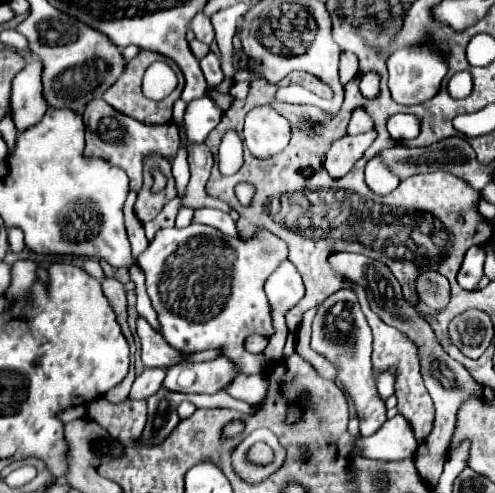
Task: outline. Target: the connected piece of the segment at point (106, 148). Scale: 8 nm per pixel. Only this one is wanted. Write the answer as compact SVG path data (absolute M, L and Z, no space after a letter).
M93 99L85 111L83 111L83 121L85 121L85 137L87 137L87 155L93 157L105 157L111 165L121 167L129 179L131 179L131 189L139 191L141 187L141 161L147 153L157 151L169 159L175 157L177 147L179 147L179 131L173 123L169 125L143 125L119 111L115 111L111 105L107 105L103 99Z

